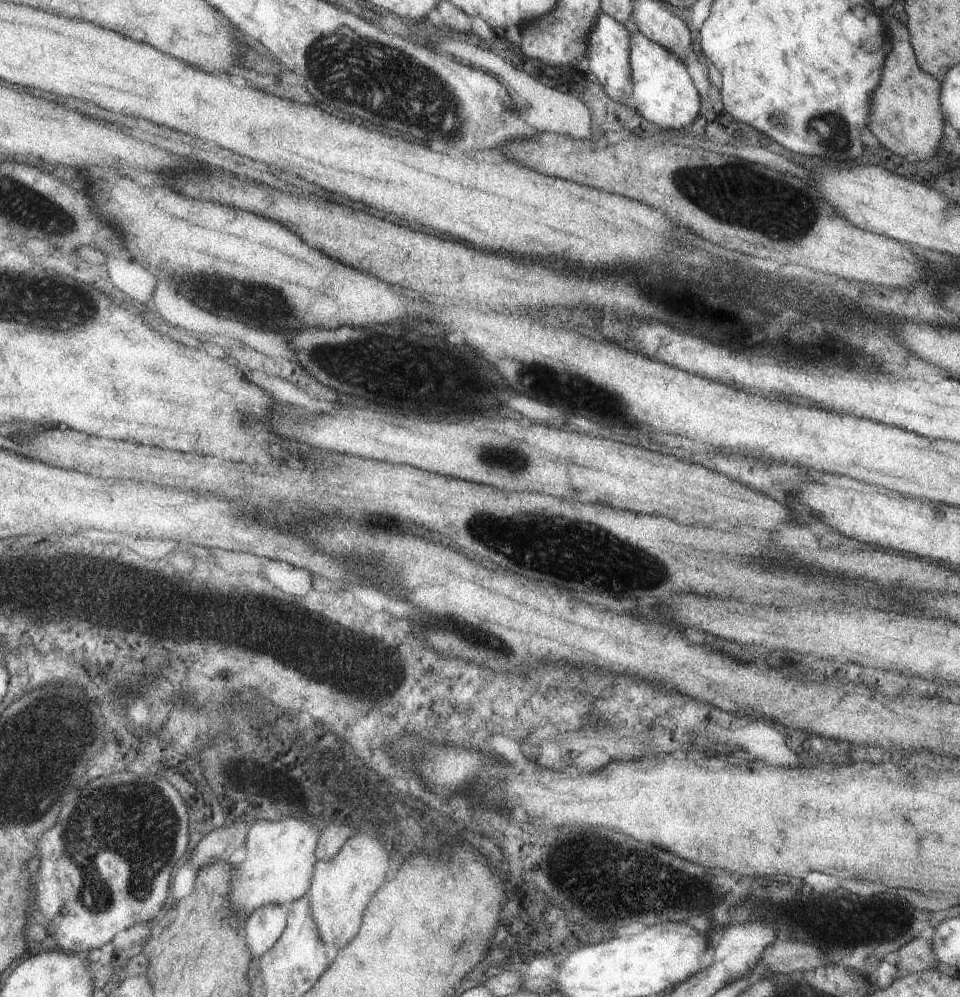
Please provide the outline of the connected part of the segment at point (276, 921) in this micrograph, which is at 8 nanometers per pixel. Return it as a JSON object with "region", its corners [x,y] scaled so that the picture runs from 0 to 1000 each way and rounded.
{"region":[[[275,907],[261,914],[254,929],[263,961],[272,959],[298,930],[298,915],[288,907]]]}

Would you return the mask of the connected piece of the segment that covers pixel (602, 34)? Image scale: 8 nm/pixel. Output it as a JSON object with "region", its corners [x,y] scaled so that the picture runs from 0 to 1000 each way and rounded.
{"region":[[[625,12],[621,23],[613,33],[610,58],[613,67],[626,85],[628,92],[640,101],[649,102],[651,96],[658,94],[658,80],[655,64],[656,34],[654,30],[632,14]]]}

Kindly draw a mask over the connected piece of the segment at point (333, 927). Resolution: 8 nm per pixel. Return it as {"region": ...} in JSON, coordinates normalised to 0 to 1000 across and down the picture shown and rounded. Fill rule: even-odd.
{"region":[[[366,839],[359,843],[357,851],[345,863],[327,867],[323,890],[319,897],[324,921],[329,927],[329,937],[339,950],[348,949],[353,953],[370,939],[376,927],[380,909],[384,907],[389,895],[399,885],[405,873],[405,855],[391,839]]]}

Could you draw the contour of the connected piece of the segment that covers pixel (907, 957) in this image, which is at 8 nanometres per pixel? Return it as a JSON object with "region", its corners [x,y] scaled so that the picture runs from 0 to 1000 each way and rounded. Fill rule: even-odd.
{"region":[[[965,937],[949,942],[943,949],[936,951],[934,955],[936,963],[932,969],[936,973],[936,978],[958,976],[959,974],[980,970]]]}

